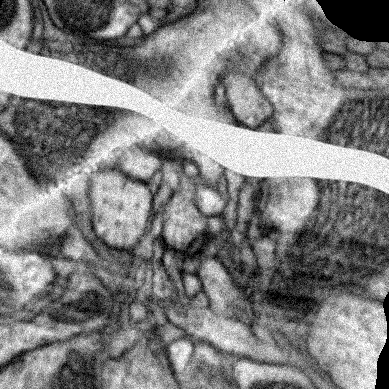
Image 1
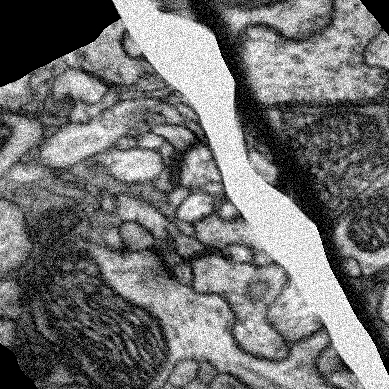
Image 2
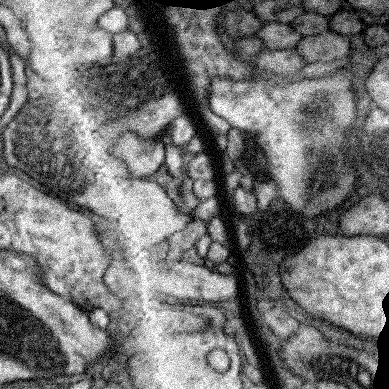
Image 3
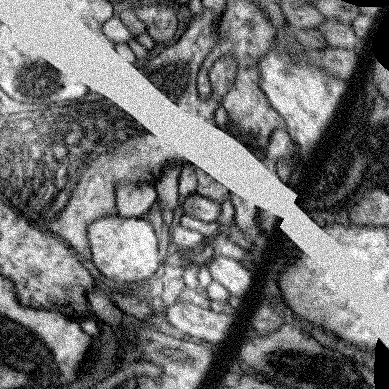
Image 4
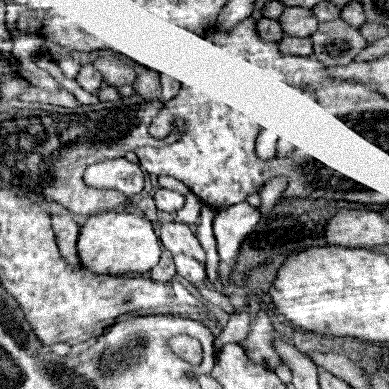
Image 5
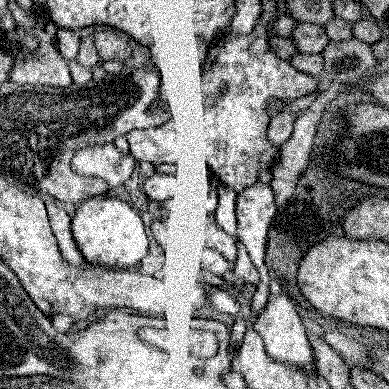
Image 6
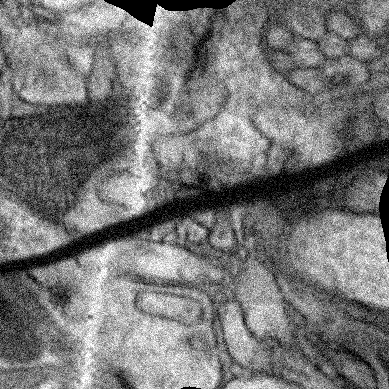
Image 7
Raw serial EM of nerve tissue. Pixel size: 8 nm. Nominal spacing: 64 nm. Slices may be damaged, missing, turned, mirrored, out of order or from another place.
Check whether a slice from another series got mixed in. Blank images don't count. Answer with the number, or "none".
none

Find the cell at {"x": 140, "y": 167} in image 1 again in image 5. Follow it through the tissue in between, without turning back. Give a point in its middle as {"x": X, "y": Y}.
{"x": 121, "y": 174}

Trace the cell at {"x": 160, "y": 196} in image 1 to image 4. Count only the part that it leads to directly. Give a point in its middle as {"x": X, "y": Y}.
{"x": 168, "y": 187}

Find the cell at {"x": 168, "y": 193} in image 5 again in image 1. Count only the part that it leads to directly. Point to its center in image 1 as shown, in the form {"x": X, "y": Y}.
{"x": 210, "y": 202}

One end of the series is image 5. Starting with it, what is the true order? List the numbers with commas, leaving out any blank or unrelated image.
5, 6, 7, 3, 4, 2, 1

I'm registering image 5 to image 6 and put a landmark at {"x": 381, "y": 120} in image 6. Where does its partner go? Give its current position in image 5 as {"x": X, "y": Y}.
{"x": 377, "y": 102}

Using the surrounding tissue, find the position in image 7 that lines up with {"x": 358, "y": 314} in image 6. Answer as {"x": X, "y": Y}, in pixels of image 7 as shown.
{"x": 337, "y": 287}

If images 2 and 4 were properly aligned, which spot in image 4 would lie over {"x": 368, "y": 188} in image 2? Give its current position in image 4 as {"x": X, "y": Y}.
{"x": 30, "y": 110}

